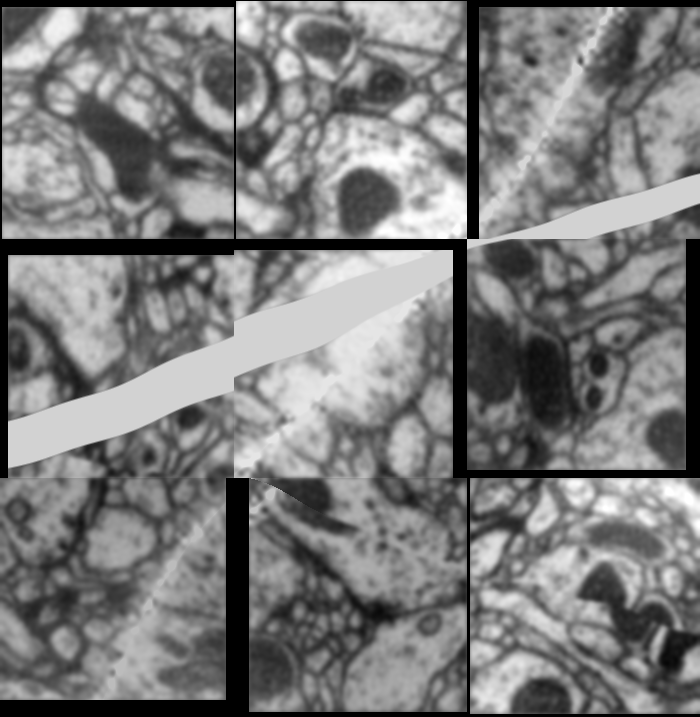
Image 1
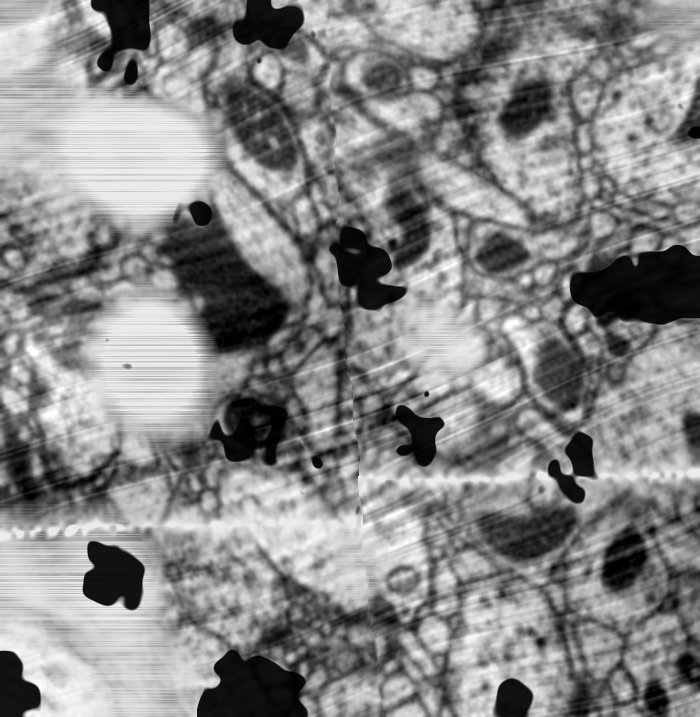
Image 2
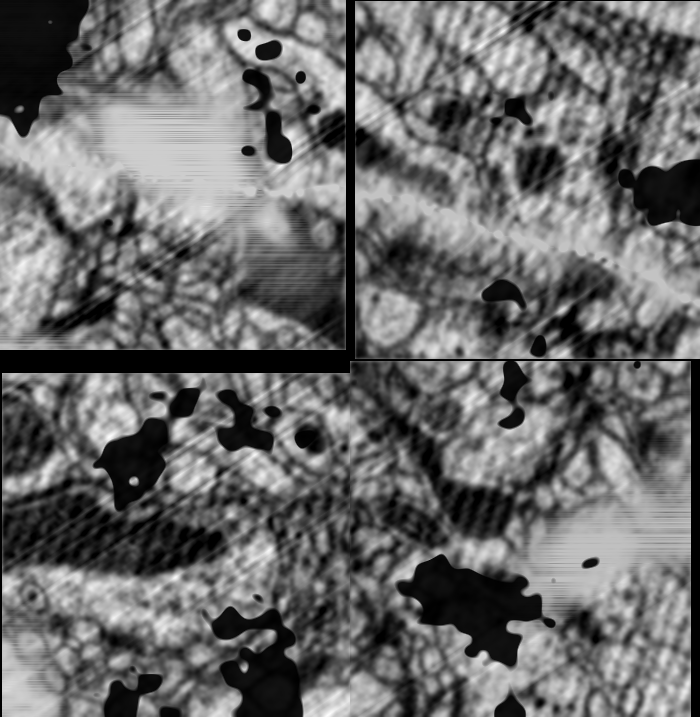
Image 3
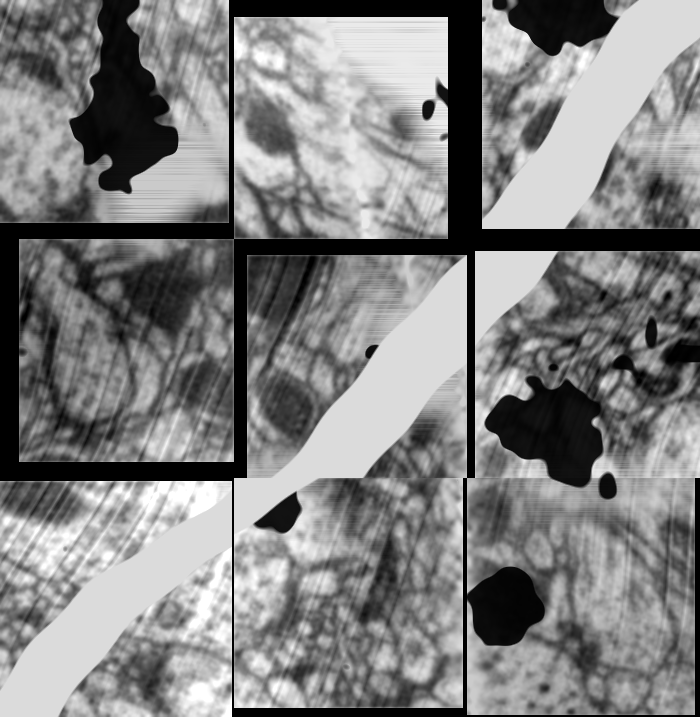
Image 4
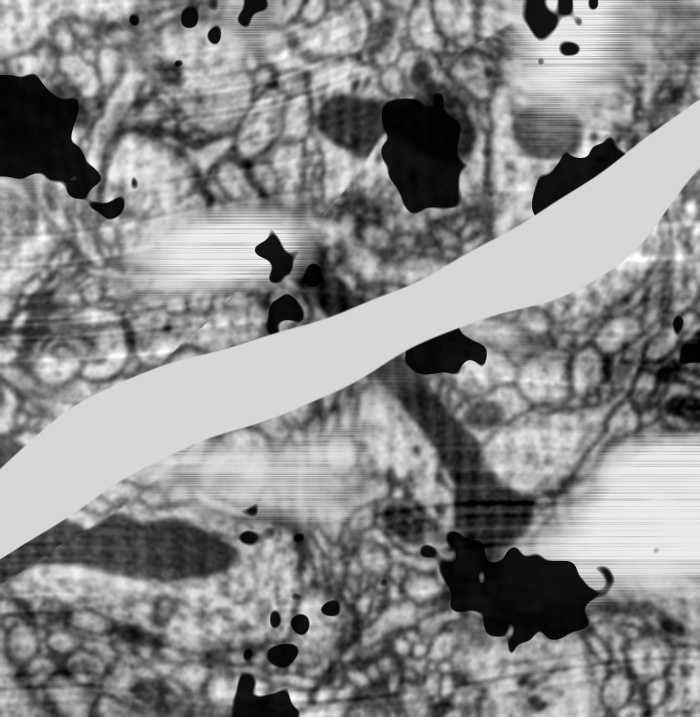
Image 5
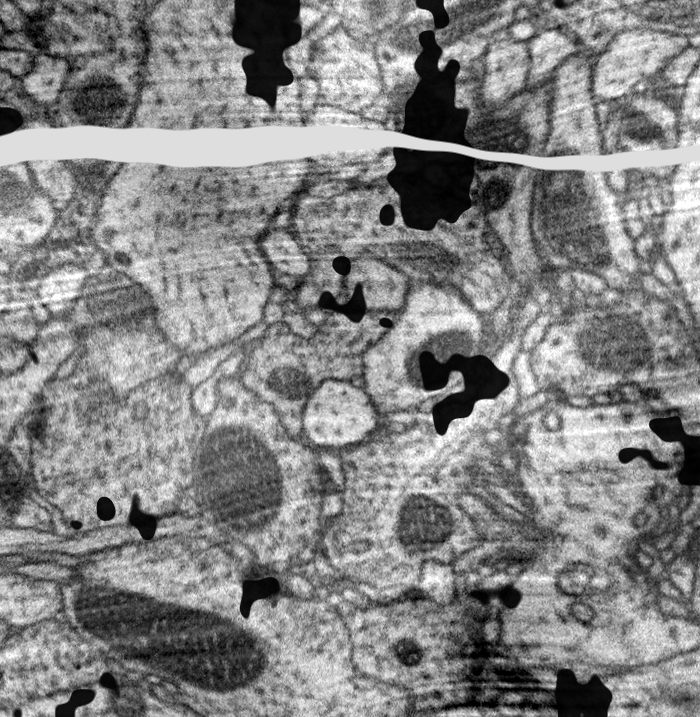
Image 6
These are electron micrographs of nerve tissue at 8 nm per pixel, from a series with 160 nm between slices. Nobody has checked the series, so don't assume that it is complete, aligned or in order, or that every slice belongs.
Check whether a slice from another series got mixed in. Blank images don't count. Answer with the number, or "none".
6

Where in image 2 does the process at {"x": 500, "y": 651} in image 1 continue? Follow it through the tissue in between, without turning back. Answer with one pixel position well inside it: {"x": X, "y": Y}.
{"x": 436, "y": 635}

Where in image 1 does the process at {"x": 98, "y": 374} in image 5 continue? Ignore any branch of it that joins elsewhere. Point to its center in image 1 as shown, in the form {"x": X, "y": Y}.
{"x": 144, "y": 488}

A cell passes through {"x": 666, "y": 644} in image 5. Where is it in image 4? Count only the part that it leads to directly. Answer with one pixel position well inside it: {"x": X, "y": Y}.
{"x": 628, "y": 691}

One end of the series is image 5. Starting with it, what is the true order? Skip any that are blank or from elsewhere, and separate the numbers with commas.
5, 3, 4, 2, 1

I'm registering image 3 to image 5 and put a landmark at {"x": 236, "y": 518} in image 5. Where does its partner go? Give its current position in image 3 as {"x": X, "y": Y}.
{"x": 203, "y": 507}

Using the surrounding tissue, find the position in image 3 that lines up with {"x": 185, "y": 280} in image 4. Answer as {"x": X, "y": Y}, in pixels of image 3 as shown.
{"x": 184, "y": 309}

